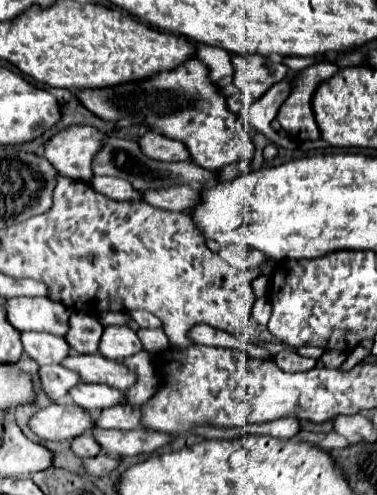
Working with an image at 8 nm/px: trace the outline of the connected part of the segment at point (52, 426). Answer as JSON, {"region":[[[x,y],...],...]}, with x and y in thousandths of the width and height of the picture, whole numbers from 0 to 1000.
{"region":[[[135,814],[77,846],[77,867],[125,891],[183,891],[247,867],[247,842],[215,822]]]}

